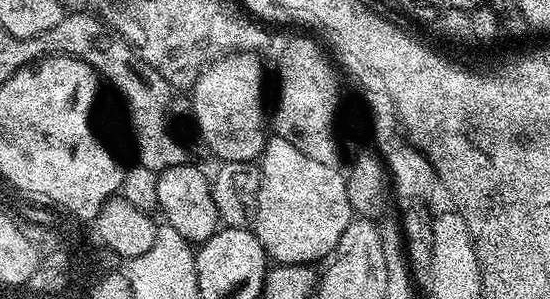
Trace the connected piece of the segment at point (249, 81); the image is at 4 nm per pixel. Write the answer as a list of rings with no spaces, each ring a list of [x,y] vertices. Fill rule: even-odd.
[[[231,52],[215,57],[195,76],[192,86],[194,93],[194,121],[202,141],[218,156],[219,162],[252,161],[261,158],[268,140],[268,121],[262,118],[262,69],[264,62],[257,52]]]

